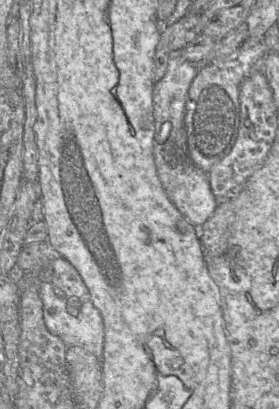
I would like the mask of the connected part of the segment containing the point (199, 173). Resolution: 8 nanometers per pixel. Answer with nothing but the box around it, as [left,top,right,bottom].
[153,52,219,229]

